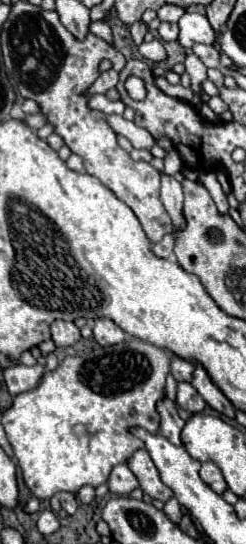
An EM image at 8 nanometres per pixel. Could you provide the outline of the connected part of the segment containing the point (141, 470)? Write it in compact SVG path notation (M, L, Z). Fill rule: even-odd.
M137 450L133 452L133 456L127 460L127 466L131 468L131 472L135 474L135 478L139 480L139 488L149 494L151 498L157 498L157 500L169 500L173 498L173 492L161 482L159 478L159 472L155 468L155 464L151 462L147 450Z

